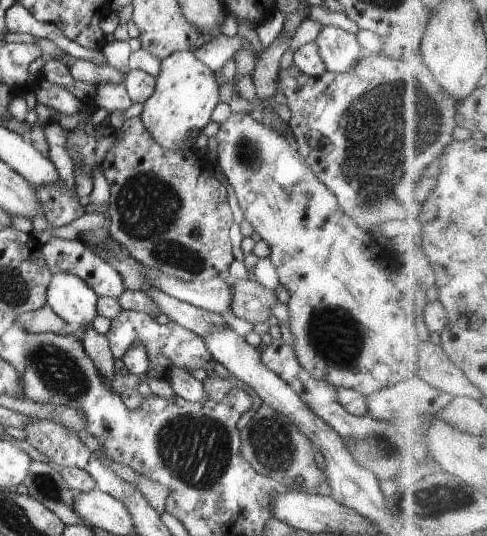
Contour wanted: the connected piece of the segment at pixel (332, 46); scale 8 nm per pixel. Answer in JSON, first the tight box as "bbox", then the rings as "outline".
{"bbox":[315,26,367,73],"outline":[[[324,26],[315,41],[327,71],[346,73],[367,55],[356,35],[338,27]]]}

